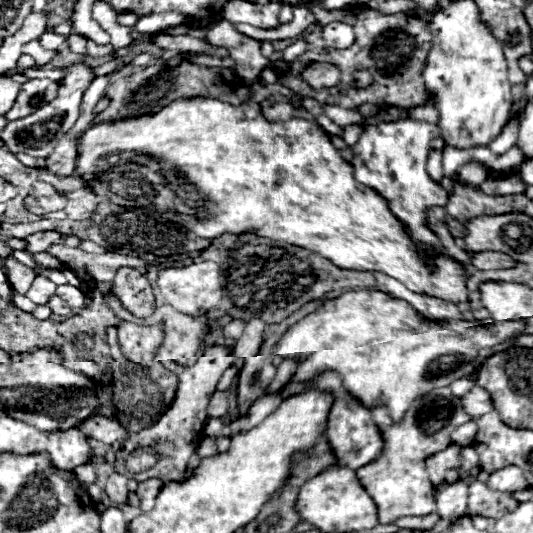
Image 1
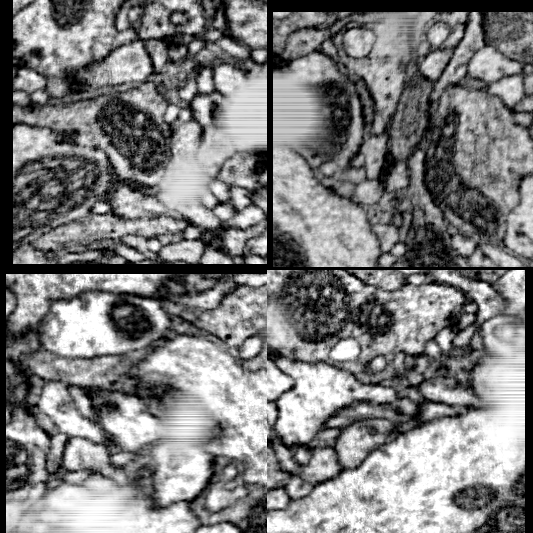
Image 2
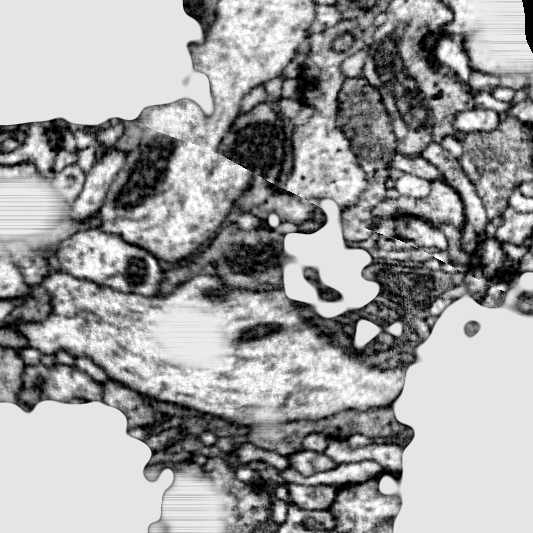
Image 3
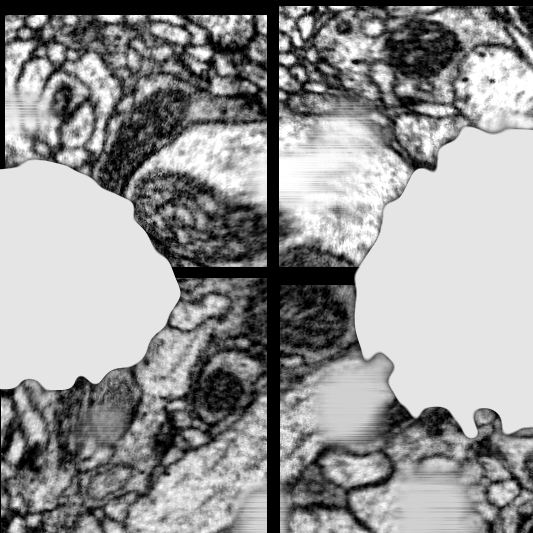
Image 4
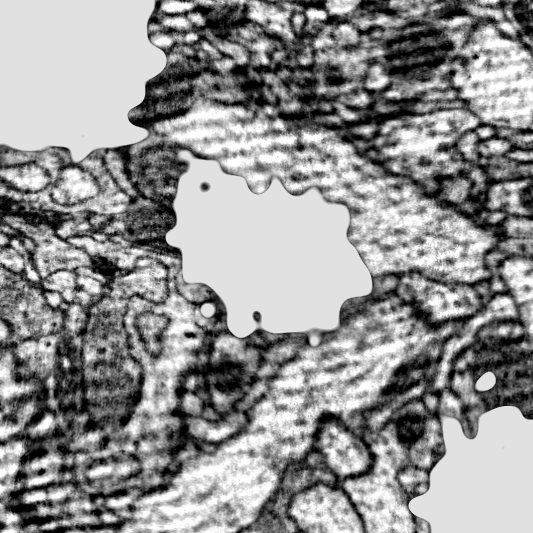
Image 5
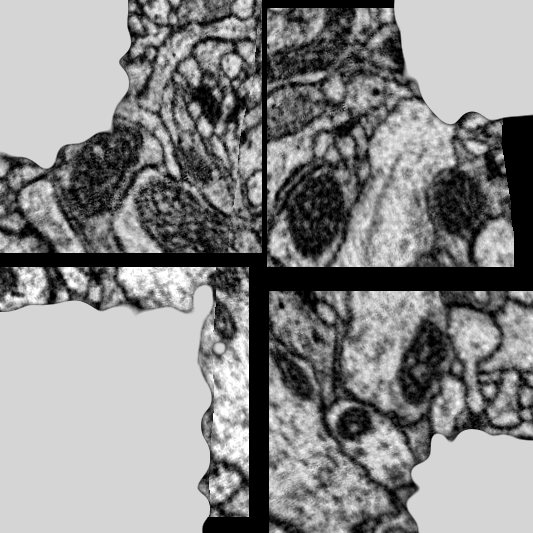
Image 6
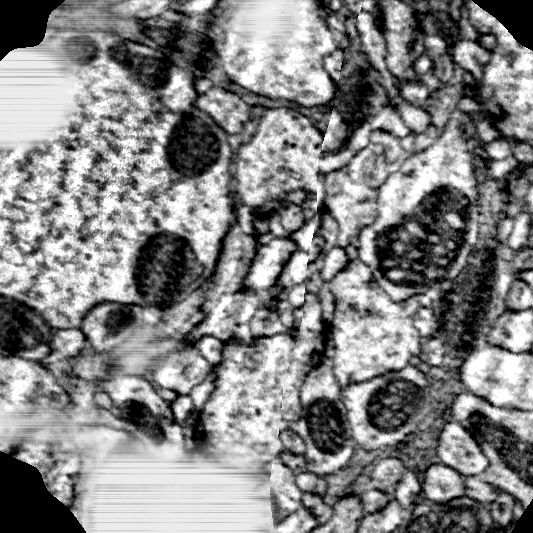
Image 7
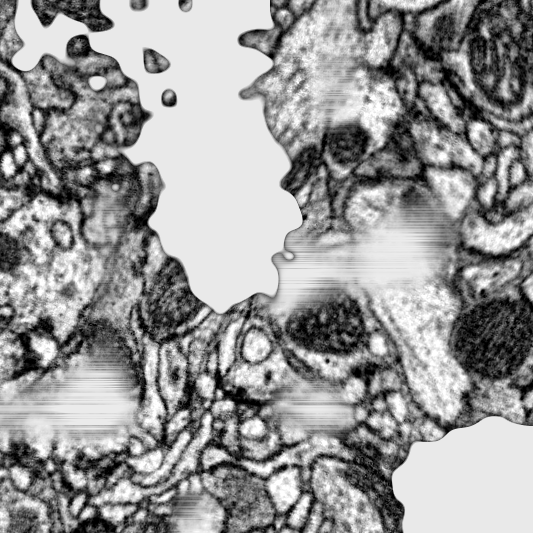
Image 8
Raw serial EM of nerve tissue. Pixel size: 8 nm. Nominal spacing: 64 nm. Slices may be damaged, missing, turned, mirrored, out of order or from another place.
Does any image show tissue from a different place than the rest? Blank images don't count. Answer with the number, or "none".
7

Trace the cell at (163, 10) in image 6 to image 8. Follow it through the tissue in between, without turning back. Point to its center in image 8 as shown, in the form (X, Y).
(169, 496)

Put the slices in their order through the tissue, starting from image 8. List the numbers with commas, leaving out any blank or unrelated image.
8, 2, 6, 3, 4, 5, 1

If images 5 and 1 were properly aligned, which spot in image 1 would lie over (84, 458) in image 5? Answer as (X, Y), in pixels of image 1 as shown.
(123, 446)

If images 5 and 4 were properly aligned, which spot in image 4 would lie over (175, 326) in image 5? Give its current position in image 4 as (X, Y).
(174, 357)

